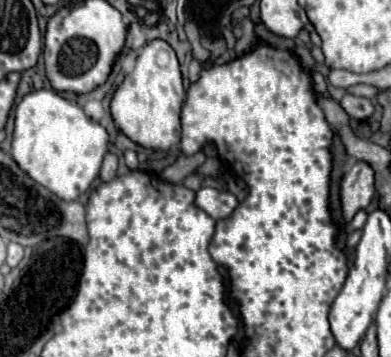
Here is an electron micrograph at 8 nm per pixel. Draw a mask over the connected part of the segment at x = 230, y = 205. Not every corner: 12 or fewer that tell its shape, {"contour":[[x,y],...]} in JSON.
{"contour":[[199,188],[195,206],[211,218],[227,218],[237,208],[231,192]]}

